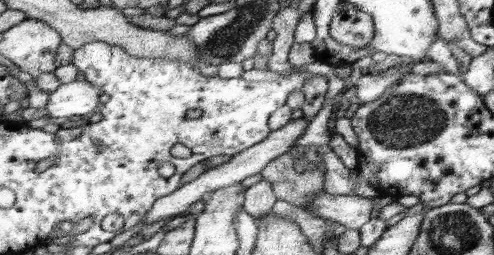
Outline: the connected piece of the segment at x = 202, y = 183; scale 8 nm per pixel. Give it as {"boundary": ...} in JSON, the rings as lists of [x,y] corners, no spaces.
{"boundary":[[[302,119],[291,121],[289,124],[286,124],[286,126],[282,126],[280,130],[272,130],[268,136],[263,137],[261,143],[256,144],[254,147],[247,148],[246,151],[242,151],[238,155],[234,155],[228,162],[207,169],[196,179],[185,183],[179,190],[160,199],[151,211],[147,213],[145,224],[152,224],[160,219],[169,221],[176,216],[186,214],[186,210],[188,210],[192,204],[197,201],[208,200],[214,190],[220,190],[220,188],[226,188],[228,185],[242,182],[242,180],[248,178],[248,176],[261,172],[271,160],[286,153],[290,146],[295,146],[294,143],[298,141],[298,137],[302,136],[308,124],[310,123]]]}

